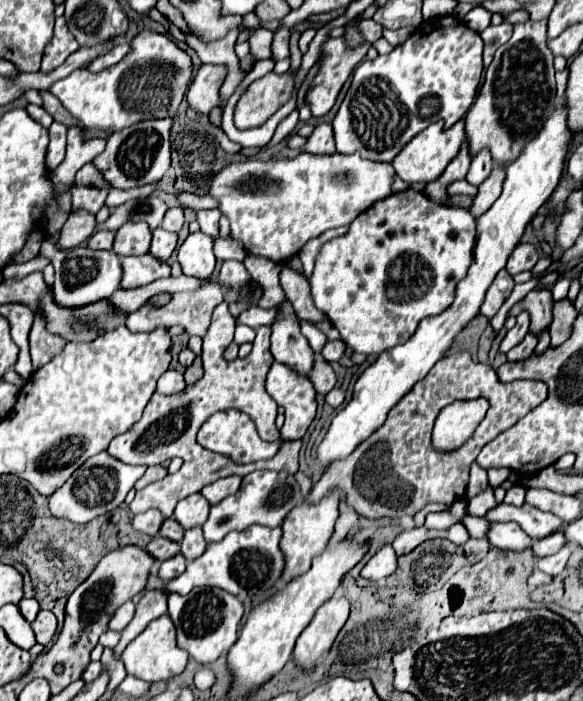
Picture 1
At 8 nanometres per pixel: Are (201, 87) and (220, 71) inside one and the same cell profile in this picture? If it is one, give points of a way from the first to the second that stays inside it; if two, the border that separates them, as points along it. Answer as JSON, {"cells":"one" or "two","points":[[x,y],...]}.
{"cells":"one","points":[[211,82]]}

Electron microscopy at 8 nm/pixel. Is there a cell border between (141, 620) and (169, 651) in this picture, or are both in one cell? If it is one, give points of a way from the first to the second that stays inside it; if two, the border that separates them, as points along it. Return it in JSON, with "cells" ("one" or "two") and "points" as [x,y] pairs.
{"cells":"two","points":[[121,656],[132,639],[140,635],[152,621],[167,614]]}

